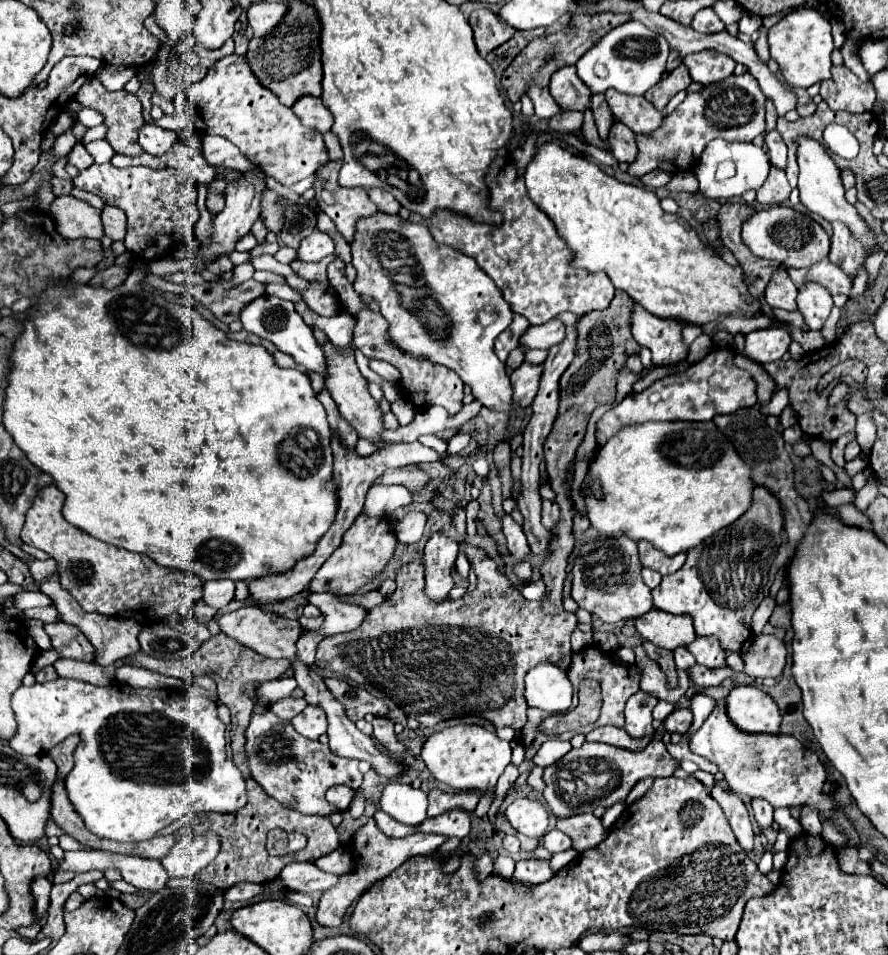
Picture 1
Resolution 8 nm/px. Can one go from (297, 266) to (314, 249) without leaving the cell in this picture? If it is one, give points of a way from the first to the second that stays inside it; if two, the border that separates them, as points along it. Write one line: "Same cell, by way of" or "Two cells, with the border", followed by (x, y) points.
Two cells, with the border (296, 259), (303, 260), (303, 262), (318, 262), (319, 260), (322, 260), (323, 258), (326, 258), (327, 256), (330, 256), (334, 253)

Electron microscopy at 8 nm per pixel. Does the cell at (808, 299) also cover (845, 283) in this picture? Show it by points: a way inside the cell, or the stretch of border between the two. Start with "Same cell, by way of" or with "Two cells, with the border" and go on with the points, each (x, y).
Two cells, with the border (799, 289), (802, 288), (802, 285), (814, 282), (823, 286), (823, 288), (828, 289), (829, 294), (832, 297)

